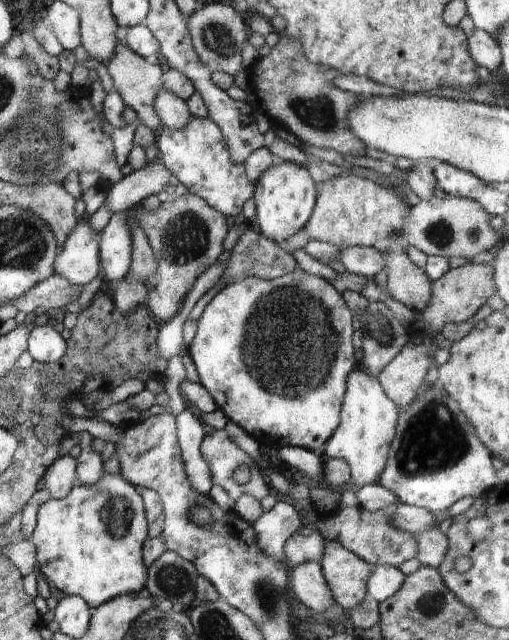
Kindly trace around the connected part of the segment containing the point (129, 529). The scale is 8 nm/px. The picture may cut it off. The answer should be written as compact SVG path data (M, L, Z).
M105 472L96 484L78 484L61 499L52 497L41 504L34 532L20 537L34 544L40 575L50 580L60 592L82 597L94 610L117 596L145 590L147 566L143 561L143 544L148 536L140 488L124 480L122 475Z

